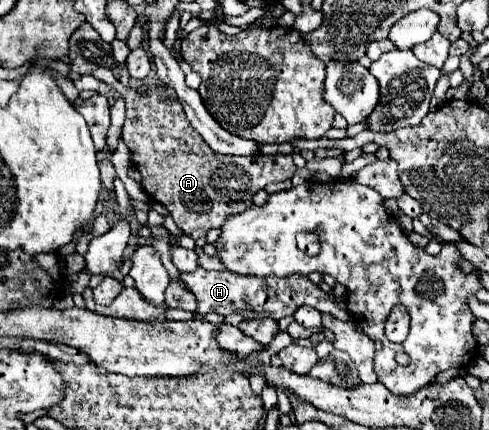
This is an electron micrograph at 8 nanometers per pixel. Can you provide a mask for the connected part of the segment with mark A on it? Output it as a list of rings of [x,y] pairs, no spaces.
[[[98,67],[92,76],[112,87],[122,94],[126,101],[126,121],[122,129],[122,139],[128,145],[132,153],[132,163],[142,175],[142,187],[148,193],[152,201],[158,201],[166,205],[170,211],[174,223],[192,239],[204,237],[210,229],[218,229],[224,225],[224,219],[232,213],[240,213],[252,205],[252,197],[256,191],[264,189],[268,183],[292,179],[296,165],[292,163],[292,155],[248,155],[248,157],[236,157],[236,155],[220,155],[212,151],[200,133],[196,129],[190,129],[190,123],[184,115],[184,109],[180,107],[180,101],[176,99],[176,91],[164,87],[164,85],[150,85],[148,95],[138,95],[136,89],[125,87],[116,78],[112,69]]]

